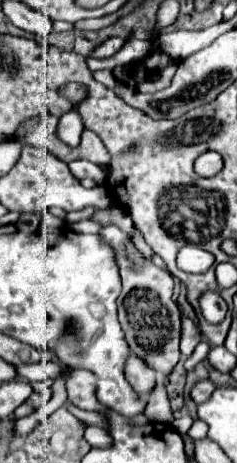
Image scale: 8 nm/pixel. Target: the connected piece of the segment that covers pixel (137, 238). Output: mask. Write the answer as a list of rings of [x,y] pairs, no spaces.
[[[135,227],[134,231],[132,231],[131,237],[132,243],[134,243],[134,247],[146,257],[146,259],[152,259],[152,255],[154,255],[154,251],[150,249],[150,245],[144,241],[144,235],[138,231],[138,228]]]

